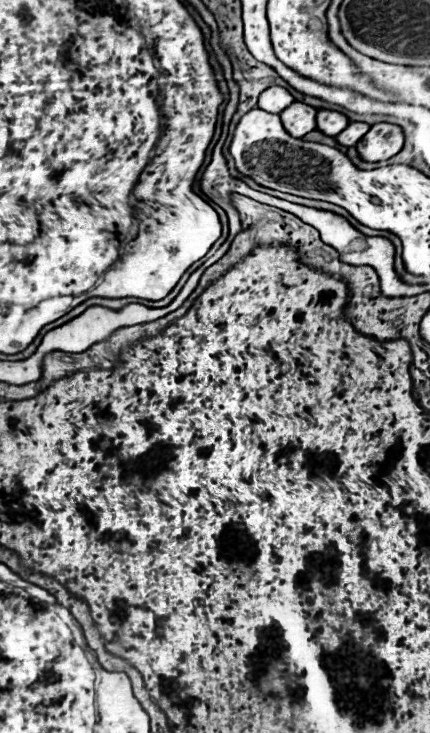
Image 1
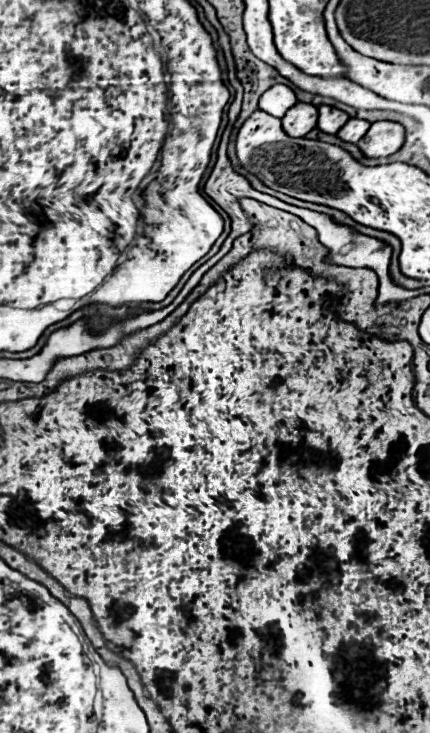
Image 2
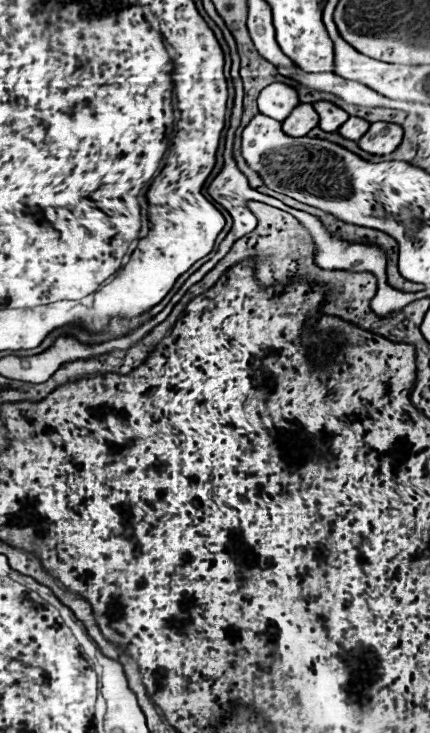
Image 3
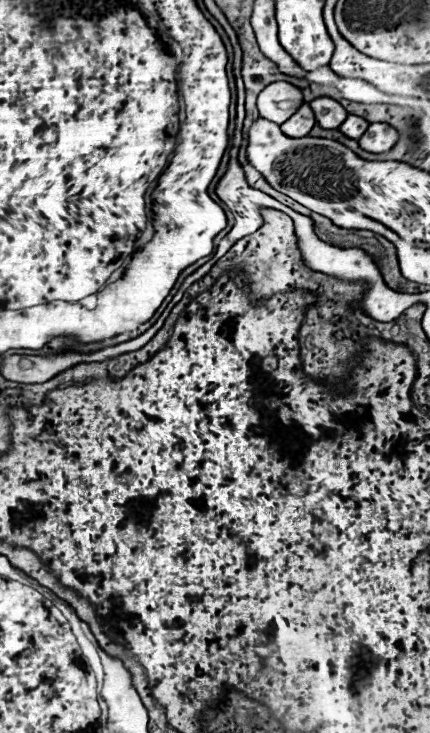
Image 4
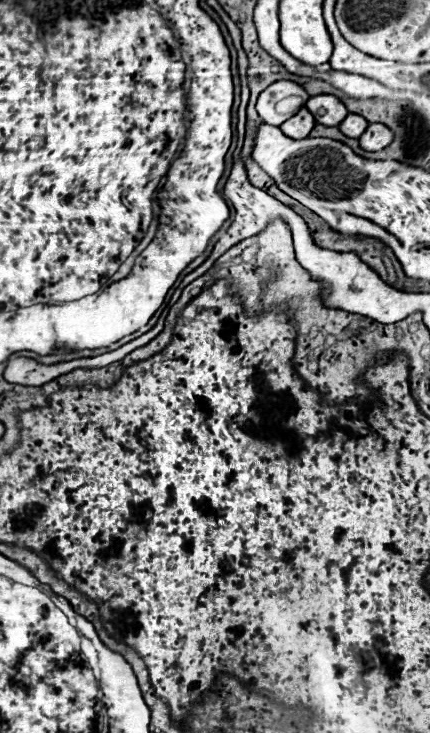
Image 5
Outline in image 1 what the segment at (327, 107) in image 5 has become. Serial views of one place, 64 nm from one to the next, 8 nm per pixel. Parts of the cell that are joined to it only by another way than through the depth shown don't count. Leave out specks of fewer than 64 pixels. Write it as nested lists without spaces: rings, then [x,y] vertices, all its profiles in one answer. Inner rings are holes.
[[[318,110],[316,122],[318,122],[318,130],[324,132],[326,136],[338,136],[348,126],[348,118],[334,110]]]

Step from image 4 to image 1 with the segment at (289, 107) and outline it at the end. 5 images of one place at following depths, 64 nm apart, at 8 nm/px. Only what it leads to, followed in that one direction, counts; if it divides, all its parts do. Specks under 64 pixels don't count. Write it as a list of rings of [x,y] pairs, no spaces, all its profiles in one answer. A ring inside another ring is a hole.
[[[272,86],[266,92],[262,92],[258,108],[270,112],[270,114],[282,114],[290,104],[294,102],[294,96],[286,88]]]

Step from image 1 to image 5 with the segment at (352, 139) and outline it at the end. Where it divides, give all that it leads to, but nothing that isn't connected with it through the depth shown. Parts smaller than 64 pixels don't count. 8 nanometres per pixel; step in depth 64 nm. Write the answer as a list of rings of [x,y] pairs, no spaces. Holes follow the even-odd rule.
[[[348,114],[346,120],[342,120],[342,124],[338,128],[348,138],[360,138],[362,132],[368,128],[368,120],[362,120],[362,116],[358,116],[358,114]]]

